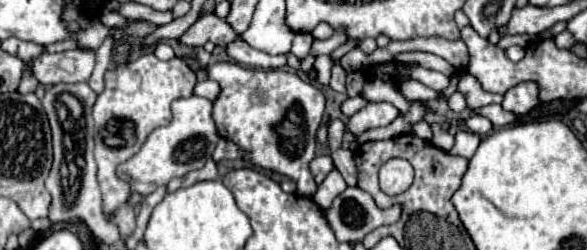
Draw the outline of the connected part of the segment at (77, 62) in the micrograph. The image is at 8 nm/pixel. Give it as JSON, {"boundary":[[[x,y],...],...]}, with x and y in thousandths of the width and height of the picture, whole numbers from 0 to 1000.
{"boundary":[[[116,200],[102,216],[72,216],[55,248],[61,320],[75,344],[102,328],[150,328],[164,256],[164,216],[153,200]]]}

